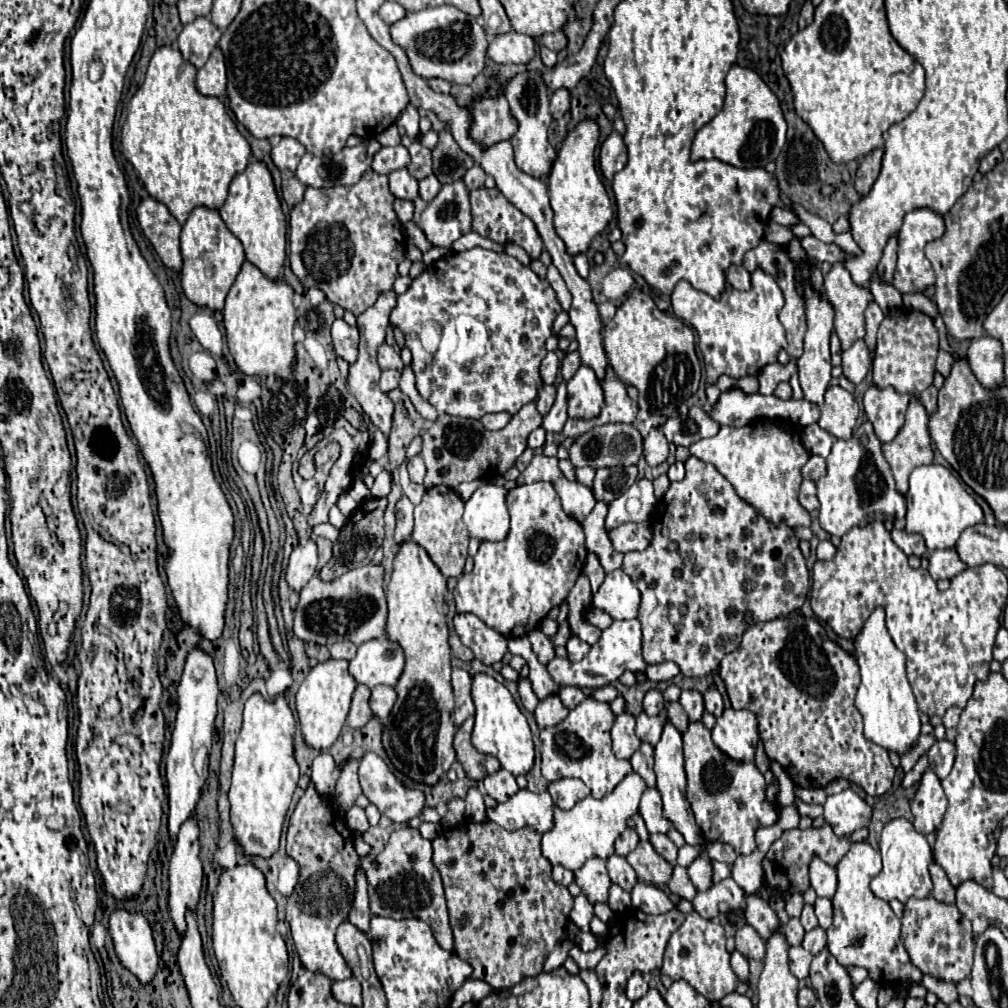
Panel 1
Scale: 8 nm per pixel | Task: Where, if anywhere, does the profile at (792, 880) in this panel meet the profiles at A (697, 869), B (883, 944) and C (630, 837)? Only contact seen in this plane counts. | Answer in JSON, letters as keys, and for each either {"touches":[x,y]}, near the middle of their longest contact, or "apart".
{"A":"apart","B":{"touches":[844,855]},"C":"apart"}

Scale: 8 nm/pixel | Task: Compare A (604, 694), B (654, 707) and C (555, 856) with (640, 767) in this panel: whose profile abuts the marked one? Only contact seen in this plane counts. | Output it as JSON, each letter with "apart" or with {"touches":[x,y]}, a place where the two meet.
{"A":"apart","B":"apart","C":{"touches":[641,777]}}

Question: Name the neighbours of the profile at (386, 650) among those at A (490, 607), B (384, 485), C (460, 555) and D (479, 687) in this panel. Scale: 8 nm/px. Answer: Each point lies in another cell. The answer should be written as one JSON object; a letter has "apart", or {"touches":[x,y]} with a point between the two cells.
{"A":"apart","B":"apart","C":"apart","D":"apart"}

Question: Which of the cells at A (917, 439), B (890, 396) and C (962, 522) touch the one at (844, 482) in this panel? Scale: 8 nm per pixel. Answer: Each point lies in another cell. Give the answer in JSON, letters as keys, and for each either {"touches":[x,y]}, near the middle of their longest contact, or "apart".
{"A":{"touches":[891,471]},"B":{"touches":[874,431]},"C":{"touches":[906,506]}}

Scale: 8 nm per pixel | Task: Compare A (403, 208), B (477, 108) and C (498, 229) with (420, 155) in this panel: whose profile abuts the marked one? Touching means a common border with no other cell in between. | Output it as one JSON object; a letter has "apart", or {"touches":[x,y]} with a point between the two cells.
{"A":"apart","B":"apart","C":"apart"}

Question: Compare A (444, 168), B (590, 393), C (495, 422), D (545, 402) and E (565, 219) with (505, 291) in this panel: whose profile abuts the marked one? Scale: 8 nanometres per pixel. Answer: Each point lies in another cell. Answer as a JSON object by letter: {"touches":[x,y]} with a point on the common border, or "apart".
{"A":"apart","B":"apart","C":{"touches":[497,412]},"D":{"touches":[537,392]},"E":"apart"}

